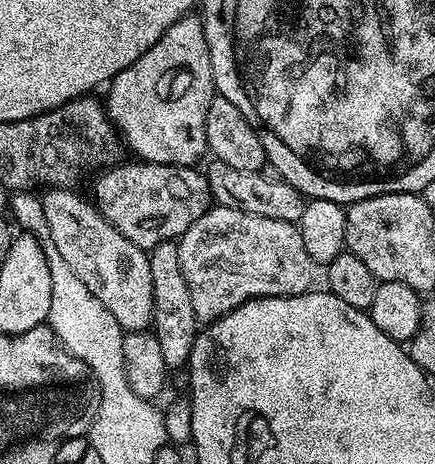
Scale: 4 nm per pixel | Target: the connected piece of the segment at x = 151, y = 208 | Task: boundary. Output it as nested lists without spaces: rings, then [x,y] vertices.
[[[119,163],[97,177],[99,180],[94,186],[92,200],[98,213],[136,247],[149,250],[165,240],[177,241],[188,230],[188,226],[192,226],[192,222],[196,222],[212,207],[210,187],[205,175],[197,167],[126,163]]]

